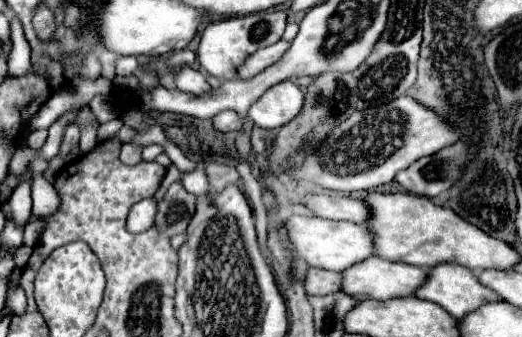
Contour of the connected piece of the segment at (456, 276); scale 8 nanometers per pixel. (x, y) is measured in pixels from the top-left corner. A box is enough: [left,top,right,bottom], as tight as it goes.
[416,264,502,320]

